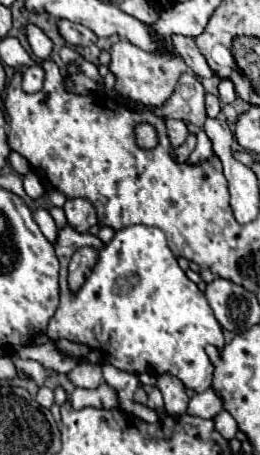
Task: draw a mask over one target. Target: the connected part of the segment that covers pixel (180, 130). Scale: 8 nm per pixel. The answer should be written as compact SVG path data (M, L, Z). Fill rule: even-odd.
M166 119L166 127L168 127L168 137L170 137L170 143L172 147L180 147L186 137L188 137L188 127L184 121L178 121L178 119Z

